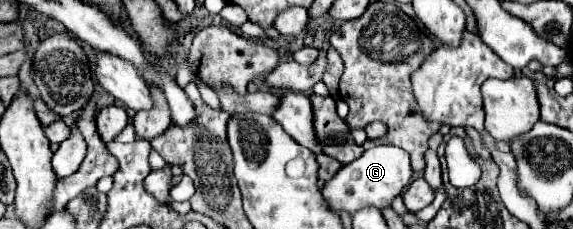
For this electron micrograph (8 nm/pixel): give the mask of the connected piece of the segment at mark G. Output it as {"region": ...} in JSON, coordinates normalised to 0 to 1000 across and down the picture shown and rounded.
{"region":[[[658,633],[640,651],[627,694],[620,694],[616,712],[595,729],[595,747],[588,747],[588,764],[567,799],[564,817],[564,852],[567,878],[574,886],[574,904],[581,921],[627,921],[630,904],[679,904],[686,860],[700,852],[700,834],[717,799],[717,712],[714,712],[714,668],[700,642],[689,633]]]}

